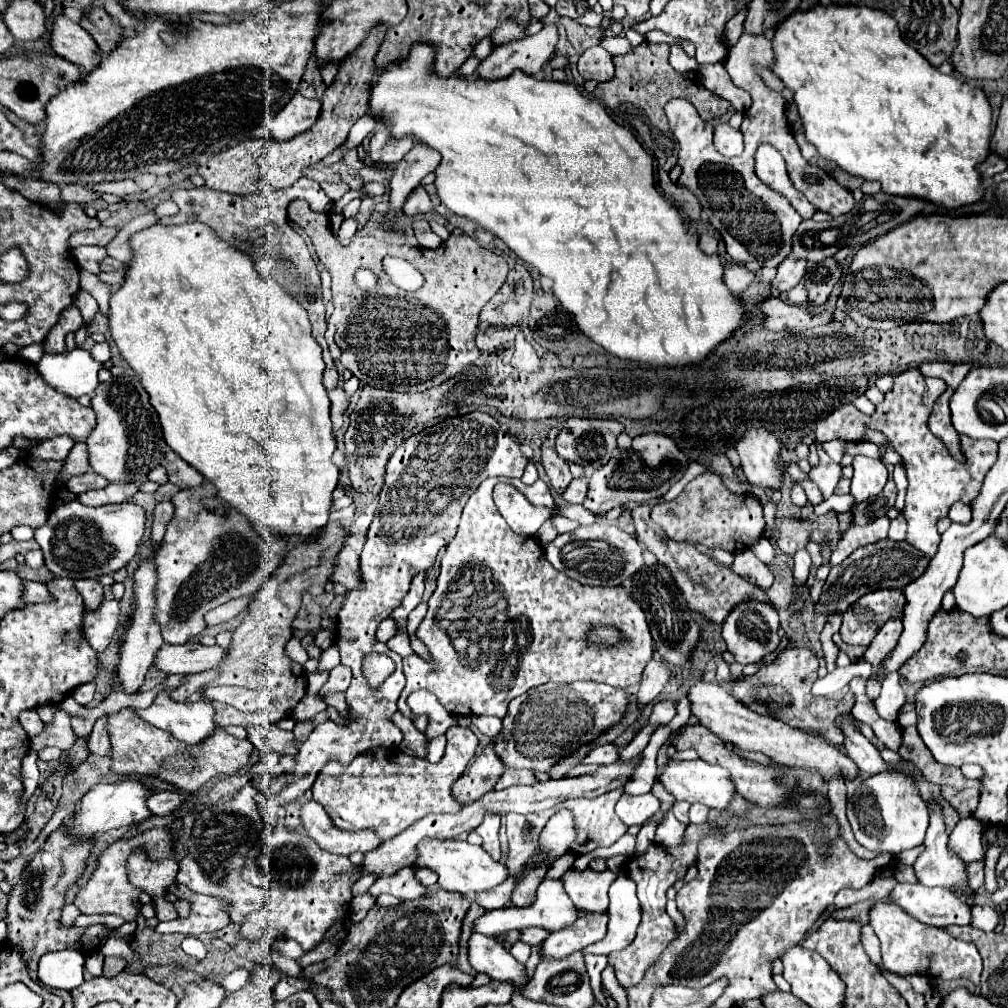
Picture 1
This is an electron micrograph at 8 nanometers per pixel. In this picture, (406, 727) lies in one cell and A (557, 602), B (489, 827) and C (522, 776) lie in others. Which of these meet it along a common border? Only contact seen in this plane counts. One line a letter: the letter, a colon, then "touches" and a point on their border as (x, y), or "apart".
A: touches (411, 720)
B: apart
C: apart

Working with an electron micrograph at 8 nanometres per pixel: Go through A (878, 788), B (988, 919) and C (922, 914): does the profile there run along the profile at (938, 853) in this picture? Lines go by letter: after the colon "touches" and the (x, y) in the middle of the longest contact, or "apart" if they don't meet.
A: touches (928, 823)
B: touches (976, 900)
C: touches (940, 887)

